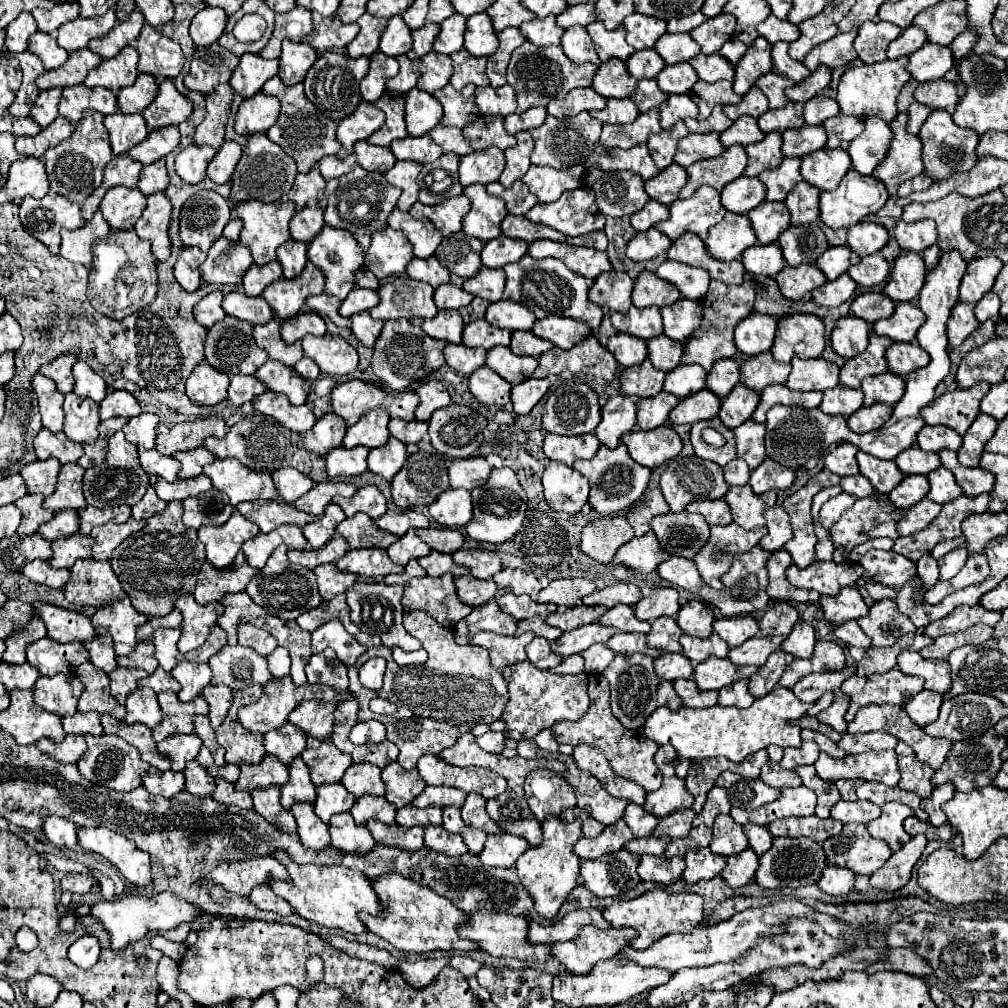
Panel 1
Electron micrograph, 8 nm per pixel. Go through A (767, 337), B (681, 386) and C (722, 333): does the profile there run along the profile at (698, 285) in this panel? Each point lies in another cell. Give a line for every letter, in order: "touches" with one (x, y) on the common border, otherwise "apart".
A: apart
B: apart
C: touches (707, 291)

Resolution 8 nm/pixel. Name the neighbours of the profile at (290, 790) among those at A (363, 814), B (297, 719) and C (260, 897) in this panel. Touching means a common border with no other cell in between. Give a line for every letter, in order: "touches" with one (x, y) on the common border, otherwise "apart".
A: apart
B: apart
C: apart

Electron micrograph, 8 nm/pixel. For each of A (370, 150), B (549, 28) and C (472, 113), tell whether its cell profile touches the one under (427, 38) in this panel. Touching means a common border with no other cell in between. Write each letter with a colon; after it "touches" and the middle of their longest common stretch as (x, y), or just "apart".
A: apart
B: apart
C: apart

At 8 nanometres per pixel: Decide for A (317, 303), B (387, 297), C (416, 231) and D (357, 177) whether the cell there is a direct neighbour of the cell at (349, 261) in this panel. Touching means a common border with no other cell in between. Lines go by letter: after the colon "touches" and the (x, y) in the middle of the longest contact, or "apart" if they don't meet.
A: touches (333, 295)
B: apart
C: apart
D: touches (341, 229)

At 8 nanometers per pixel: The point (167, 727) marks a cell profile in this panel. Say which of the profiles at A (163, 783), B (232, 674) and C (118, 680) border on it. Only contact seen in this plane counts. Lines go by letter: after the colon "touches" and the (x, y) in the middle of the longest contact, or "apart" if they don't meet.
A: apart
B: apart
C: apart

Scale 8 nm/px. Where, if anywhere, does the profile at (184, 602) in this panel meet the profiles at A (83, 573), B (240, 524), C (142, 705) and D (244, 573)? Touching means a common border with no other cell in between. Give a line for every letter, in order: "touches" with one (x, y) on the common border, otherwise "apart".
A: apart
B: apart
C: apart
D: touches (204, 603)

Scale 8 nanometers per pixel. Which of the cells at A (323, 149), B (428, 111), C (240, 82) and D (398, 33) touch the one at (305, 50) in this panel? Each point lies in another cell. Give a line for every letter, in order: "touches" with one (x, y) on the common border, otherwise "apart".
A: touches (285, 83)
B: apart
C: touches (278, 66)
D: apart

